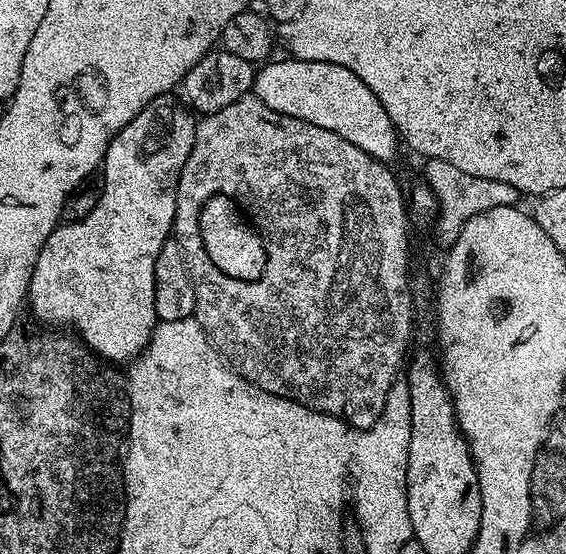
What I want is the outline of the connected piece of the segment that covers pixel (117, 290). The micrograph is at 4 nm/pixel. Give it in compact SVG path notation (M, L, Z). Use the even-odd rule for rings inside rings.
M162 94L149 102L114 137L112 144L108 144L104 163L106 178L96 208L92 208L84 220L60 224L51 232L30 277L28 306L34 309L35 316L42 322L51 322L54 328L75 326L77 337L112 364L123 364L141 355L147 349L151 332L158 322L154 273L164 244L172 238L178 181L192 152L196 125L195 115L175 98Z

